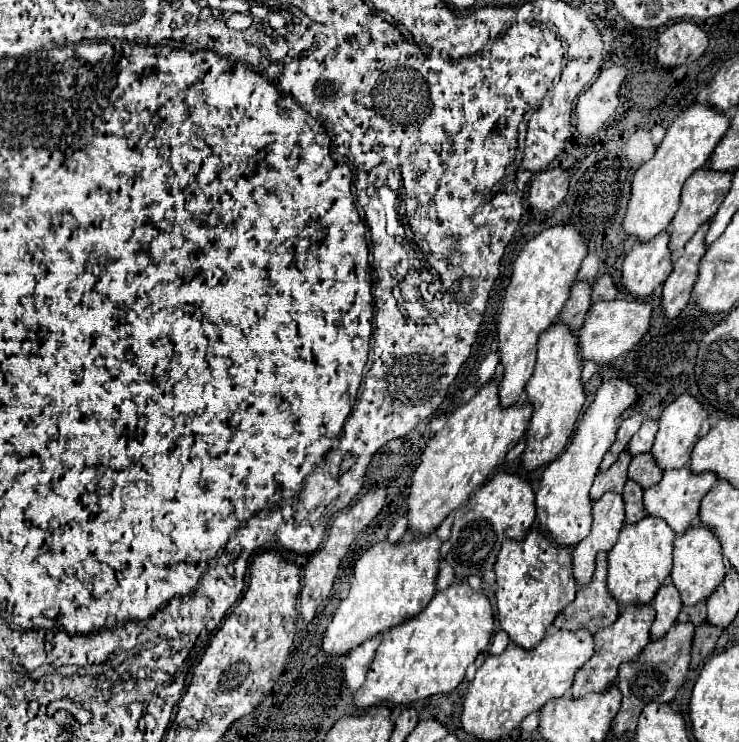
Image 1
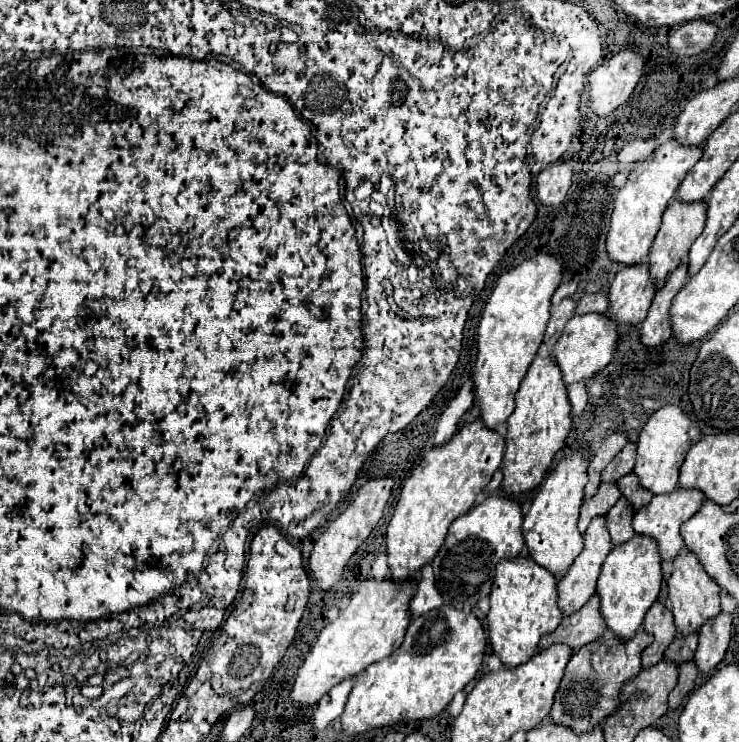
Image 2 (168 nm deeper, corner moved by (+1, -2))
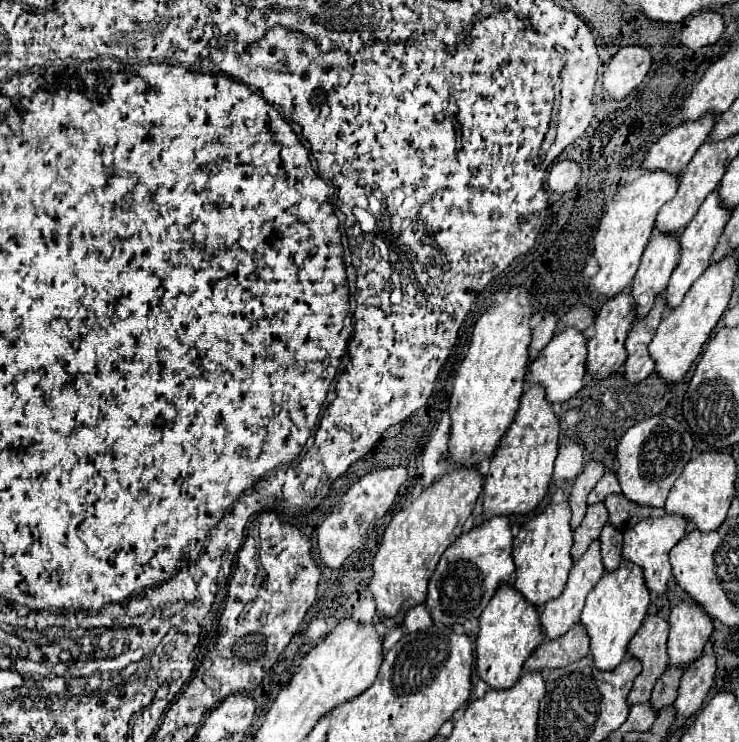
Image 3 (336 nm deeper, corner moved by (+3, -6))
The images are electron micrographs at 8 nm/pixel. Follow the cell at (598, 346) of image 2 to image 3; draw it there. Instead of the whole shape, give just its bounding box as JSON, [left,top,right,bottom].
[525,328,587,404]

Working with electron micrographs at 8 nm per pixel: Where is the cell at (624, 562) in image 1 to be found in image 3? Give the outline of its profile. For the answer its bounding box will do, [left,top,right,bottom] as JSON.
[579,564,649,670]

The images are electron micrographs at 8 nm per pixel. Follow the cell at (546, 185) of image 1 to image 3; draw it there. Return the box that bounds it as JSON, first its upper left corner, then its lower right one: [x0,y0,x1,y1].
[549,160,581,194]

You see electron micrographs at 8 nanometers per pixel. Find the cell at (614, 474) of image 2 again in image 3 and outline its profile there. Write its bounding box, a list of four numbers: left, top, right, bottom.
[587,472,621,504]

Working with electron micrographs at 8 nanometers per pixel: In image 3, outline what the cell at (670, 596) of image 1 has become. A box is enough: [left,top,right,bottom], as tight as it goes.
[627,616,669,706]

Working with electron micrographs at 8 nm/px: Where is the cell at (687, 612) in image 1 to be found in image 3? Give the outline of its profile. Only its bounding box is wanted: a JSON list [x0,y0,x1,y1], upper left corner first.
[649,666,683,712]

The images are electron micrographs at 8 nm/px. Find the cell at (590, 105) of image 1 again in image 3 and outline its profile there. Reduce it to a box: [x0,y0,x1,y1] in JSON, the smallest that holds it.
[603,46,651,100]

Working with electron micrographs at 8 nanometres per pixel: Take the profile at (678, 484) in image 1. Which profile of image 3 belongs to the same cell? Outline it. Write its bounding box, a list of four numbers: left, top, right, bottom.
[623,514,687,596]

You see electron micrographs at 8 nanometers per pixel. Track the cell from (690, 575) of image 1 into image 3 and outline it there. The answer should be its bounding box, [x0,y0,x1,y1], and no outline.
[669,598,713,668]

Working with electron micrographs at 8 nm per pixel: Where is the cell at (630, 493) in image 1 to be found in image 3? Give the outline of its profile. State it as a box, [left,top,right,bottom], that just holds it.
[599,524,623,572]

